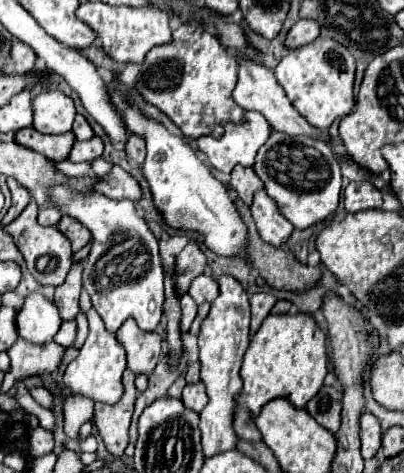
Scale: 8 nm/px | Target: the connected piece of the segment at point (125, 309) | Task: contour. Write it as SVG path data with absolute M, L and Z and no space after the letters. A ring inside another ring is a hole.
M56 184L48 192L52 204L62 214L76 218L92 232L94 248L84 260L82 280L106 330L116 332L124 320L134 318L142 330L154 332L164 310L164 268L158 254L158 240L144 218L136 214L134 202L112 200L98 192L78 192L70 184Z

